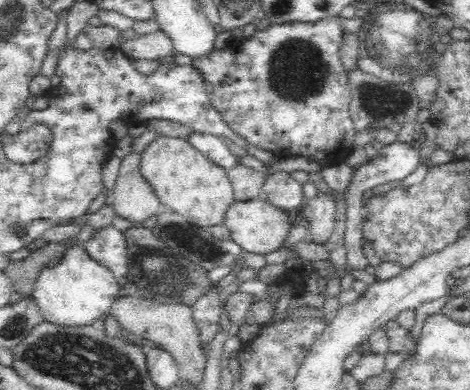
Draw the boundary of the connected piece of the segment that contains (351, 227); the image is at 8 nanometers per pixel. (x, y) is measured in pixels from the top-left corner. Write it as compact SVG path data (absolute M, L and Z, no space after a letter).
M395 141L388 145L382 145L375 159L371 159L354 168L354 174L349 182L346 197L346 225L344 231L347 265L351 267L353 271L363 271L363 269L370 268L367 257L363 254L363 245L361 245L361 241L363 241L364 237L362 234L364 203L367 196L370 195L370 189L377 187L377 185L383 185L384 183L390 184L392 181L402 180L417 169L420 165L419 160L420 156L413 147L410 147L407 143Z

